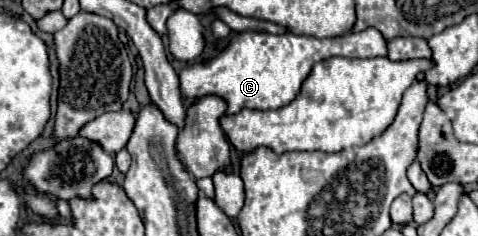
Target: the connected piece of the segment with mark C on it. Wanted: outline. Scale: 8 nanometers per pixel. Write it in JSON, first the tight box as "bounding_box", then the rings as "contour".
{"bounding_box":[181,28,387,114],"contour":[[[375,28],[363,32],[347,32],[345,36],[335,38],[315,38],[305,34],[267,34],[267,32],[241,32],[231,44],[219,52],[211,62],[191,64],[181,70],[181,94],[185,98],[199,98],[207,94],[221,96],[229,108],[227,114],[235,114],[243,108],[271,110],[287,106],[299,92],[301,82],[311,72],[311,66],[319,60],[333,56],[347,58],[373,58],[387,56],[387,44]]]}

